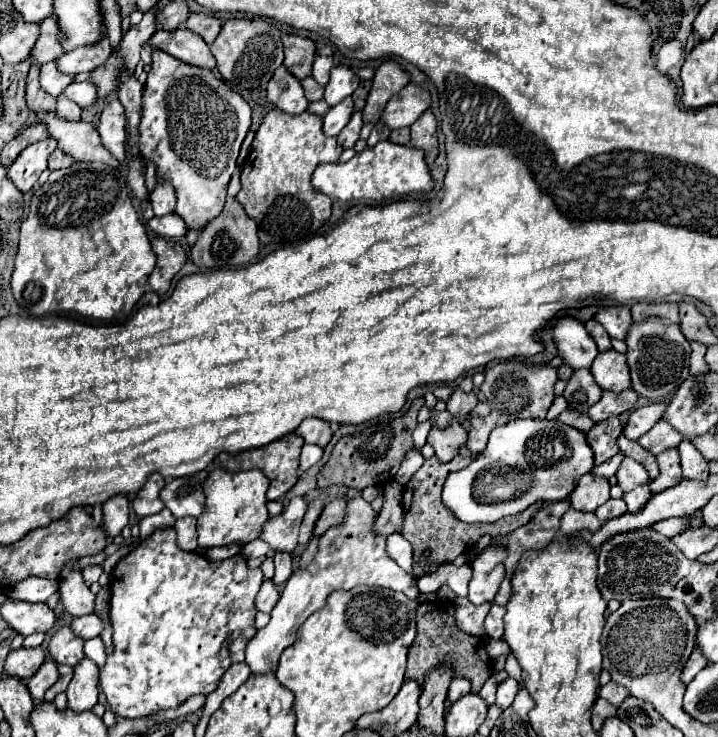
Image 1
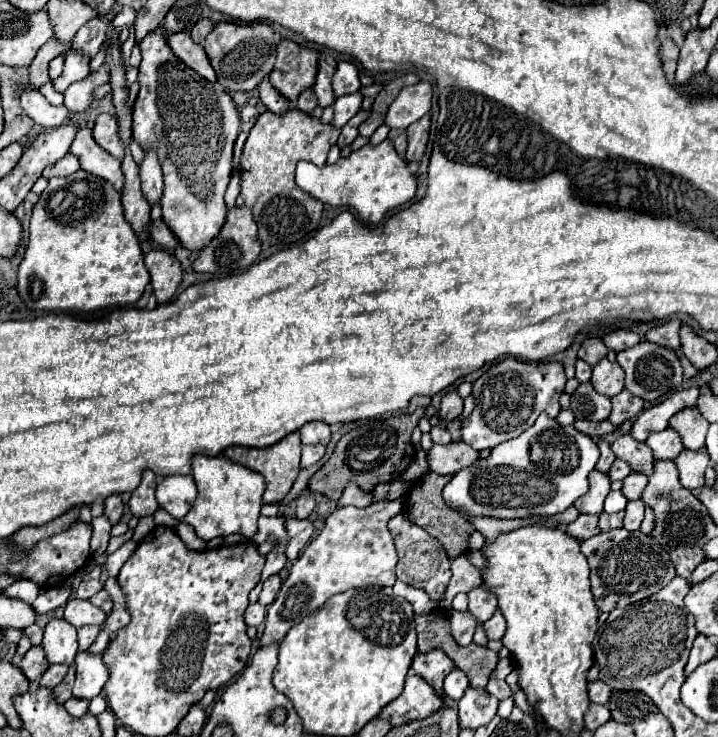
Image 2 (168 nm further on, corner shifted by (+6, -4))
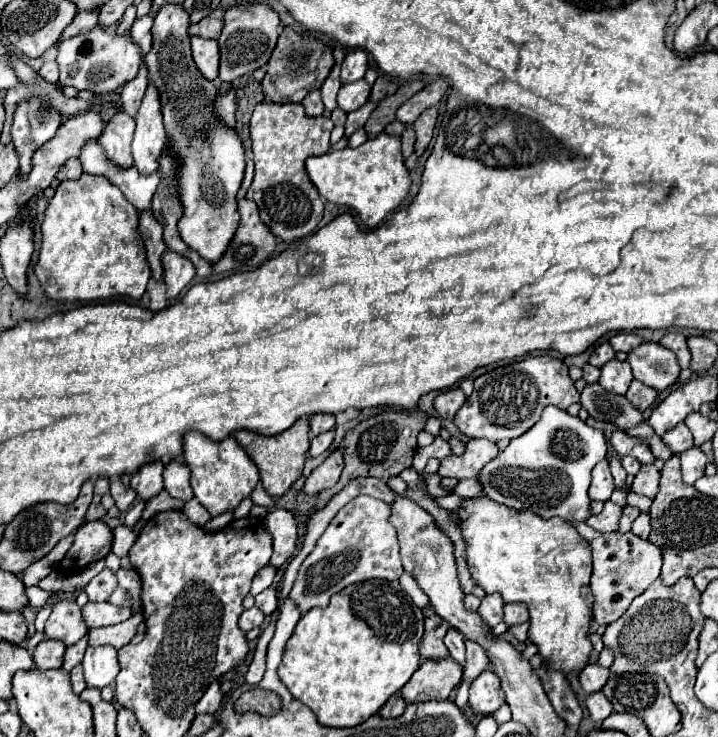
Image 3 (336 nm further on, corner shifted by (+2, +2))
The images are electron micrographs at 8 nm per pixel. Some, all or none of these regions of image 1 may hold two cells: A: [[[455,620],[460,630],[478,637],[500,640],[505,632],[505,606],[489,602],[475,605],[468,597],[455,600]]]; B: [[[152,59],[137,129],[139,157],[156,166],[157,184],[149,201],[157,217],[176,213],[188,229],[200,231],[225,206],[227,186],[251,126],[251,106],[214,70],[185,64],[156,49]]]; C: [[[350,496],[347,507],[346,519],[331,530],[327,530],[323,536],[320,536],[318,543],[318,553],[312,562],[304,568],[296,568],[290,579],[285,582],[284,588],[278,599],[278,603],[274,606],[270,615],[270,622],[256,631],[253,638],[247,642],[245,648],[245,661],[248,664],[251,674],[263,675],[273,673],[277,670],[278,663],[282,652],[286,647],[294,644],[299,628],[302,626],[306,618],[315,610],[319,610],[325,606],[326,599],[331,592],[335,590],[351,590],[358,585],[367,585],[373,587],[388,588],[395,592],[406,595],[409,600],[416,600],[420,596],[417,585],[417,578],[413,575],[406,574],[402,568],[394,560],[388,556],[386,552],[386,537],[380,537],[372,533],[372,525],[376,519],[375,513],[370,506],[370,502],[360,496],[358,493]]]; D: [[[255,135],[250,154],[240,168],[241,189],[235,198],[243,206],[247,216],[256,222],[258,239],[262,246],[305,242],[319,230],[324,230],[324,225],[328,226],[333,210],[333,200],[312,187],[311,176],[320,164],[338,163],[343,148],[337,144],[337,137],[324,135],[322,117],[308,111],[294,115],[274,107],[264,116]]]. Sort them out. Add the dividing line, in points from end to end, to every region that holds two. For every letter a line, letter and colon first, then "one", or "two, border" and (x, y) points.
A: two, border (493, 604), (484, 618), (484, 634), (486, 637)
B: two, border (157, 181), (162, 180), (172, 186), (176, 199), (174, 212)
C: one
D: one

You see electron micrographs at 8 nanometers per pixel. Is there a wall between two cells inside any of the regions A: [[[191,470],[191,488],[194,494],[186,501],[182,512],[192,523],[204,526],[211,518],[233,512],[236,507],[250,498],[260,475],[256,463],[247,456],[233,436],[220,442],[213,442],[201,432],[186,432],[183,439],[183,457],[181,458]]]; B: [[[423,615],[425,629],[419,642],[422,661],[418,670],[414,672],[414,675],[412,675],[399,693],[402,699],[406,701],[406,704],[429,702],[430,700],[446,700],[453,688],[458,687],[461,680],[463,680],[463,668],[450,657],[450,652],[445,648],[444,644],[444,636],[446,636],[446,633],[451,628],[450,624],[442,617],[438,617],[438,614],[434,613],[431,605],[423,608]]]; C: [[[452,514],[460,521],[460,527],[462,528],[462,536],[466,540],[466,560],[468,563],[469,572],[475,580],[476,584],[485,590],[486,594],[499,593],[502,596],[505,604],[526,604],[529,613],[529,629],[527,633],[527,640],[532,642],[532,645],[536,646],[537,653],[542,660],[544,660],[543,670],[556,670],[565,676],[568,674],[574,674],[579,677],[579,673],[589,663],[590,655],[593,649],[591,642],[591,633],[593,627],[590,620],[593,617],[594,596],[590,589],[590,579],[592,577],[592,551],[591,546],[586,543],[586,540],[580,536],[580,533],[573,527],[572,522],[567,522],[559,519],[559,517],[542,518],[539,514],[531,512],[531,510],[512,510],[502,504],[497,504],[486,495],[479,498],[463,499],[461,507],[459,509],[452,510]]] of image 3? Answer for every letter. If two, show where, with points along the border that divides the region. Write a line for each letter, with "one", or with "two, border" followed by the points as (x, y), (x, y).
A: two, border (194, 495), (202, 506), (212, 517)
B: two, border (449, 657), (435, 659), (422, 660)
C: one

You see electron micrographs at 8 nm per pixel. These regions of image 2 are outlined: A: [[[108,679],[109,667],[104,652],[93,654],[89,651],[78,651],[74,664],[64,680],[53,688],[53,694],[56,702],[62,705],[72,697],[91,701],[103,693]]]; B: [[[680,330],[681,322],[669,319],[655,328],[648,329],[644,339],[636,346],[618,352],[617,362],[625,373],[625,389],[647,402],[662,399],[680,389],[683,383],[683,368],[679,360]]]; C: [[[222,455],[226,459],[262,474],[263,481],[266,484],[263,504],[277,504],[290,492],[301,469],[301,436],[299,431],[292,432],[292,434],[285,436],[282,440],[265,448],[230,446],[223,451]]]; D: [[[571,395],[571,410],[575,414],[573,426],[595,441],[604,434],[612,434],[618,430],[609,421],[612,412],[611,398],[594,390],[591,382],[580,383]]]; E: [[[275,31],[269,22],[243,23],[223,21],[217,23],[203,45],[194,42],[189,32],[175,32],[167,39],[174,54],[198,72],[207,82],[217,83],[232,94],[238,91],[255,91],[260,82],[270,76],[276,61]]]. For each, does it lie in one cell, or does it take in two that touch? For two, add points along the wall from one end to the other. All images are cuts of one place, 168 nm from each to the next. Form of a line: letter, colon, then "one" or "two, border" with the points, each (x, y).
A: two, border (72, 665), (74, 668), (73, 696)
B: two, border (643, 340), (658, 343), (679, 354)
C: one
D: two, border (577, 419), (593, 421), (608, 420)
E: two, border (203, 45), (203, 50), (209, 60), (209, 64), (213, 68), (217, 82)

